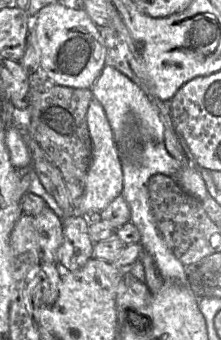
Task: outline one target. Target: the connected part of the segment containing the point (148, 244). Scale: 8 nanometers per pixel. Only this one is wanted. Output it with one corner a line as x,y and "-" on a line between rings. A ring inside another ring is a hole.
105,65
98,76
97,80
91,87
93,98
100,102
103,106
106,117
111,126
115,142
117,143
119,156
122,165
123,171
123,191
122,196
126,200
131,213
130,221
137,227
140,232
141,240
140,243
144,249
144,253
147,253
152,256
154,262
165,281
173,281
178,283
187,283
188,269
185,267
171,252
167,247
164,239
159,233
156,223
151,211
150,201
149,201
149,191
148,191
148,181
150,177
156,174
163,174
166,176
174,177
179,173
179,166
184,165
190,166
190,164
196,164
192,154
187,147
186,143
182,137
178,137
175,128
172,125
164,125
160,117
160,109
158,107
158,102
161,102
157,99
150,98
139,86
137,86
133,81
127,78
125,75
120,73
118,70
113,68
110,65
-
131,114
135,117
138,125
138,133
135,133
135,136
129,136
128,131
125,130
125,115
-
165,129
169,129
173,134
176,135
177,141
182,149
183,158
175,159
172,157
167,149
165,148
164,143
164,132

